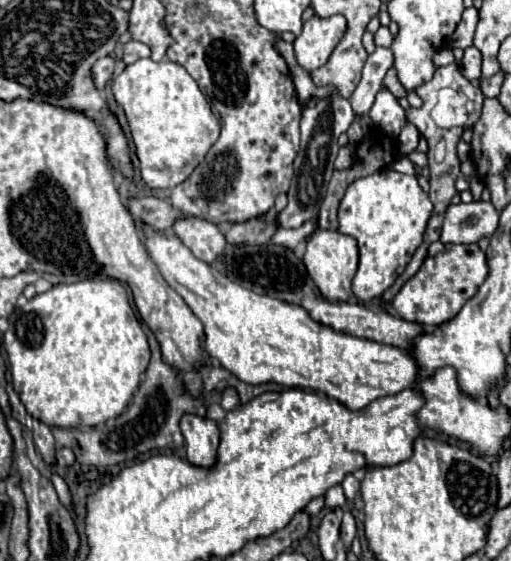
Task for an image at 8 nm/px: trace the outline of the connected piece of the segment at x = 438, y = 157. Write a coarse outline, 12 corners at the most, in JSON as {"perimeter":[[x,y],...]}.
{"perimeter":[[443,66],[415,90],[407,120],[429,144],[433,208],[423,243],[383,300],[417,273],[439,240],[461,174],[457,144],[485,96]]}

